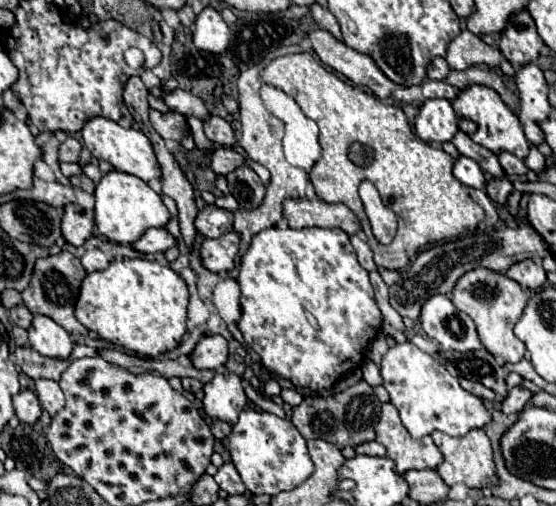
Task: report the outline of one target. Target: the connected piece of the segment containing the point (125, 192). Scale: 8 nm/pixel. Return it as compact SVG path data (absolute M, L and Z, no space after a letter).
M110 170L102 176L102 180L96 184L96 228L102 236L106 236L110 242L118 244L132 244L136 242L148 228L164 228L170 220L168 208L162 204L160 196L138 176Z

